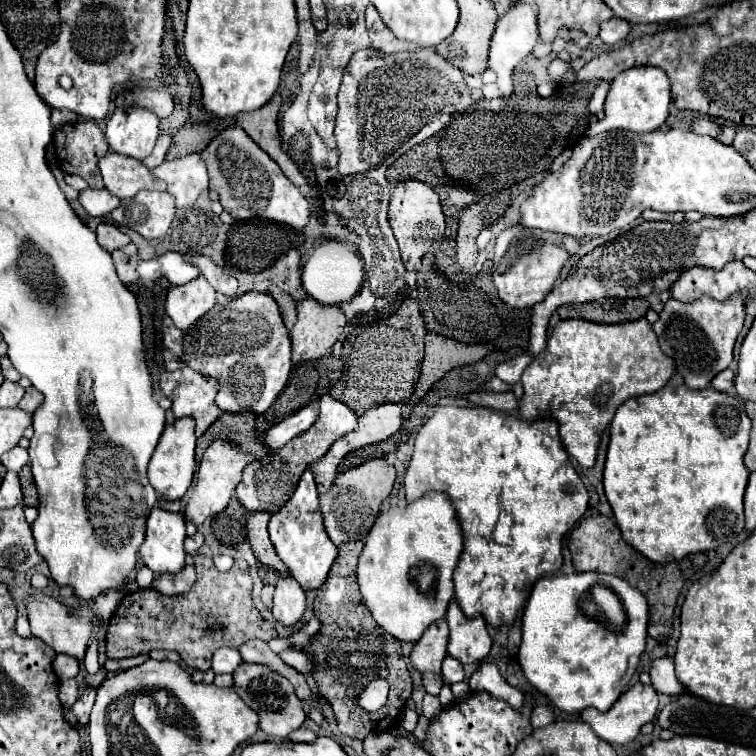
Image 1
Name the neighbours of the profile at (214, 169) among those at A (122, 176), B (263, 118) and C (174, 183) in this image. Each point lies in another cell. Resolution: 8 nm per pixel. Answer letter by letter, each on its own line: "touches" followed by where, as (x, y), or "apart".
A: apart
B: touches (247, 134)
C: touches (206, 168)

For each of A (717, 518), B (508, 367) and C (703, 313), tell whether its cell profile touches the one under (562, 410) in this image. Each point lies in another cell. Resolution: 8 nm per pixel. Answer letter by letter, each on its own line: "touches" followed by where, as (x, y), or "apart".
A: touches (632, 397)
B: touches (525, 369)
C: touches (661, 348)

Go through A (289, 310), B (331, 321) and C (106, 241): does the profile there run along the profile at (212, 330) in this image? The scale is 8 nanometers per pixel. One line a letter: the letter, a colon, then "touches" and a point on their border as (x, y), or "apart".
A: touches (278, 310)
B: touches (290, 347)
C: apart

